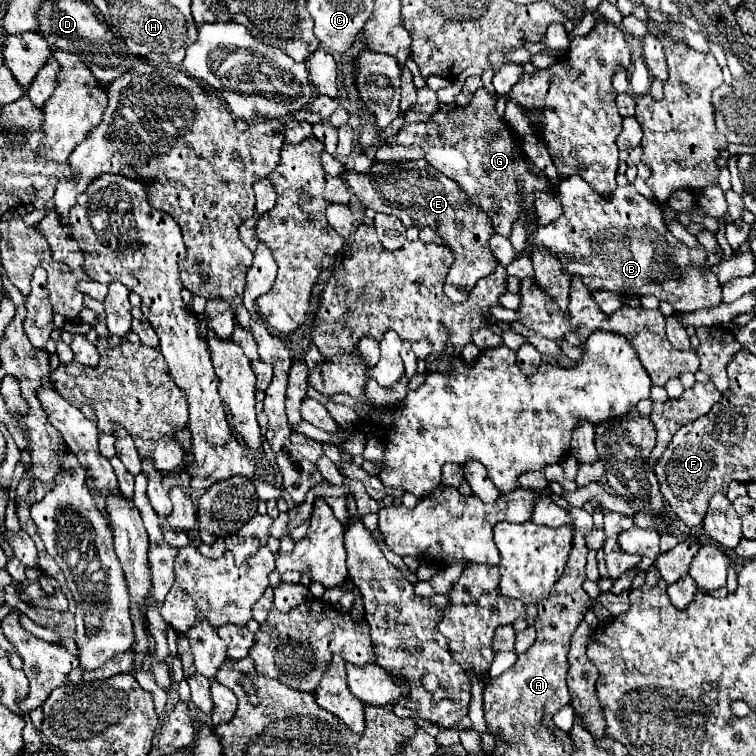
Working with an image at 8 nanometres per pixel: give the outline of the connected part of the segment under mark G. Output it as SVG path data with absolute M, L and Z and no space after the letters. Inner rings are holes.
M493 69L483 72L483 89L475 91L471 103L459 111L437 111L429 121L425 123L413 123L403 125L395 137L399 145L419 145L425 151L427 161L441 173L445 173L449 179L457 181L459 187L469 195L469 199L477 205L481 205L487 215L493 219L495 233L509 237L513 221L517 219L521 211L521 197L517 189L517 177L523 177L525 183L525 213L527 213L527 233L535 231L535 215L531 211L533 207L533 191L549 191L551 183L545 175L535 177L533 171L535 165L527 161L523 149L521 149L521 137L517 137L503 119L499 119L495 111L495 101L491 97L493 93Z

